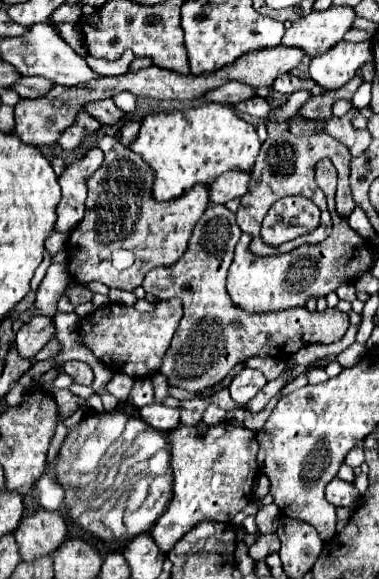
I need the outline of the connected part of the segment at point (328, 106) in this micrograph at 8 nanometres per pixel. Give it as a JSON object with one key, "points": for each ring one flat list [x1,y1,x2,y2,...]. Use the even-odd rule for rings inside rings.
{"points":[[355,76,347,86,335,92,325,92,312,96,300,108,300,113,308,120,327,120,332,117,332,105,339,99,351,100,359,84,363,82,361,76]]}

